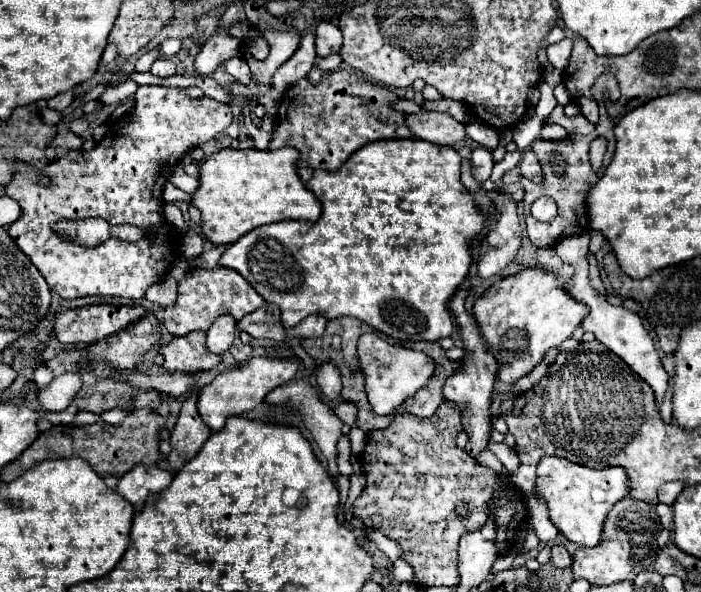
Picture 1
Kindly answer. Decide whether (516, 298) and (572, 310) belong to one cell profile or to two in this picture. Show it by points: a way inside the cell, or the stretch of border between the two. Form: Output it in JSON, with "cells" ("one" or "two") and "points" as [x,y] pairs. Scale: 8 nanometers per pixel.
{"cells":"one","points":[[523,298]]}

